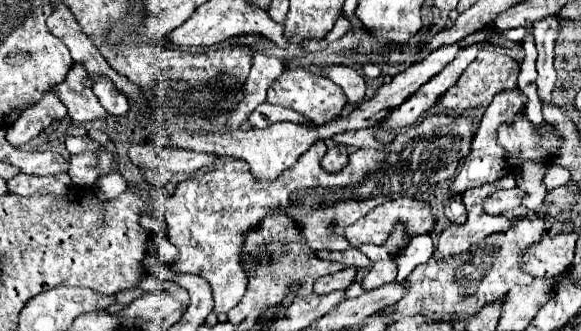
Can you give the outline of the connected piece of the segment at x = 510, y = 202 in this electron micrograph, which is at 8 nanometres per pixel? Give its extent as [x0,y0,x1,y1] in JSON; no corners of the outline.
[485,189,523,213]

